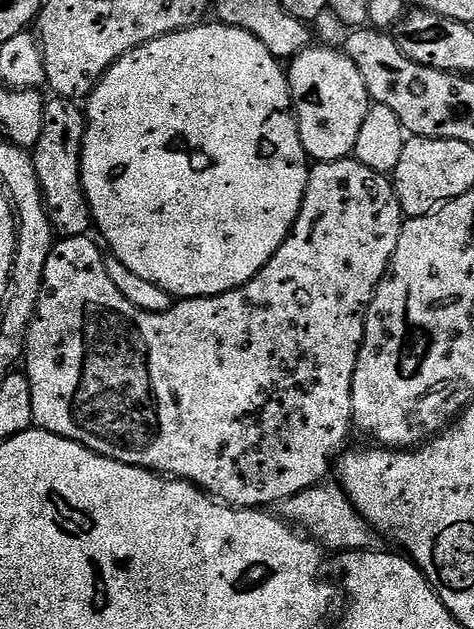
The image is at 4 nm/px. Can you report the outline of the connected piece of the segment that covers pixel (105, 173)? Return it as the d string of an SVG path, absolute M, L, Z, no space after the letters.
M202 22L196 28L184 28L182 32L172 32L141 44L123 58L119 58L105 71L105 77L96 84L84 105L85 141L81 144L81 185L93 212L96 231L105 235L112 255L131 274L147 278L155 286L167 290L174 298L196 298L218 296L235 290L267 262L283 246L283 242L293 231L299 210L303 206L305 191L309 185L311 161L305 154L305 147L297 129L297 117L292 109L293 98L289 94L289 78L282 61L259 42L247 30L220 22Z

